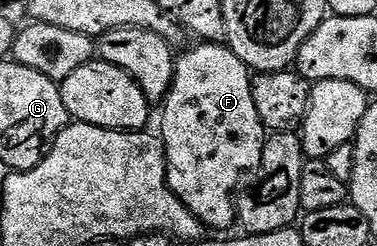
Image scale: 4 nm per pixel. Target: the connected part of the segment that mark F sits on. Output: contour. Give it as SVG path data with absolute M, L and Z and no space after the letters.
M204 41L195 45L199 46L176 57L175 78L161 106L161 141L163 151L167 154L167 183L175 196L203 221L204 227L227 230L237 222L239 181L250 170L259 170L263 159L263 145L267 143L268 135L261 116L257 116L257 104L253 104L252 71L226 44Z

